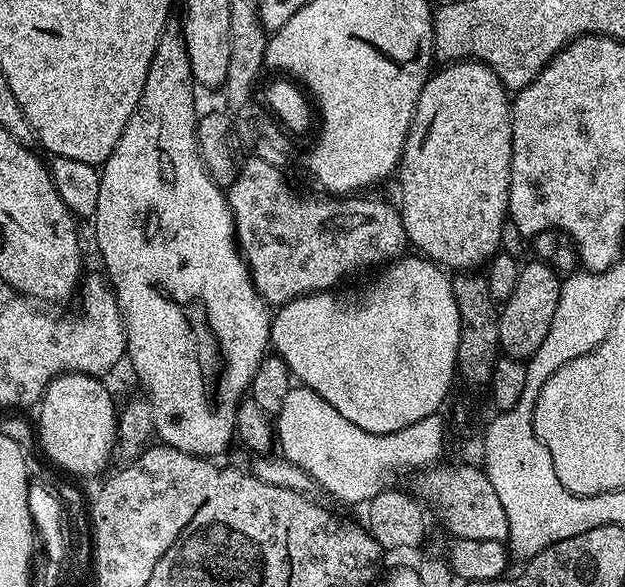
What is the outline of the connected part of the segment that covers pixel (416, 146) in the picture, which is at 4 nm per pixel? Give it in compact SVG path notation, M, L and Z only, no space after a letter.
M471 59L450 62L442 71L434 70L425 80L425 87L421 90L419 101L415 105L415 113L411 121L411 129L407 133L405 148L401 154L400 164L395 172L395 179L401 182L401 203L399 210L405 229L405 236L410 244L418 247L420 254L426 259L433 260L442 268L450 269L457 273L469 273L480 265L488 264L494 255L498 254L501 245L501 230L507 221L509 209L509 178L511 177L511 95L499 81L499 77L482 63L474 63Z

